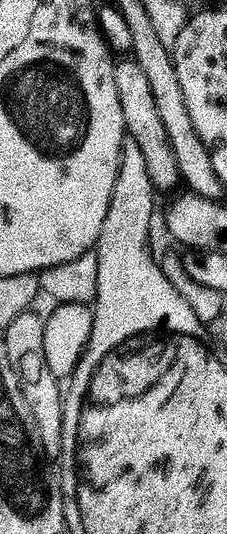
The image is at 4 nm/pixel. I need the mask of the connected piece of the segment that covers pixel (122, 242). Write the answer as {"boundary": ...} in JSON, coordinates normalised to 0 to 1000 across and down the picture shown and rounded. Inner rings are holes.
{"boundary":[[[559,258],[542,275],[533,316],[520,320],[511,354],[498,356],[476,404],[432,446],[427,556],[410,569],[414,607],[401,635],[379,657],[304,712],[304,728],[282,740],[278,796],[286,813],[335,818],[352,743],[379,732],[396,702],[423,699],[441,674],[493,657],[529,639],[542,646],[634,635],[661,642],[661,622],[705,614],[899,624],[894,607],[859,599],[846,575],[802,560],[762,524],[705,509],[700,500],[661,489],[656,425],[661,410],[687,403],[678,365],[687,352],[648,320],[648,301],[617,281],[612,268]],[[678,363],[678,365],[674,365]]]}

